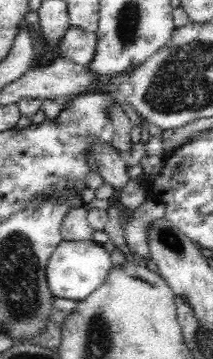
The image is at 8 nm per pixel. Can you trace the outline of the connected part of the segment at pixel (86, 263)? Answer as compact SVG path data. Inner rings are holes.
M94 240L64 241L53 250L47 263L47 282L52 295L56 298L82 301L98 289L113 268L111 253Z

